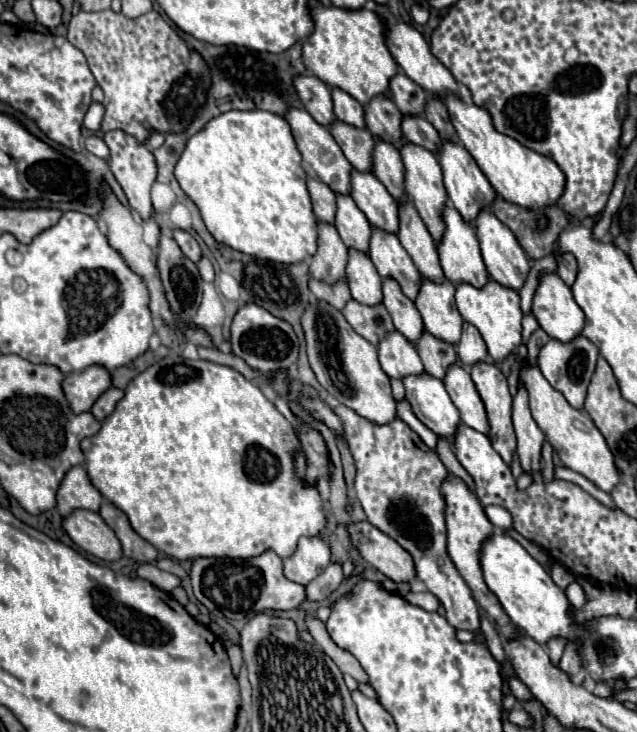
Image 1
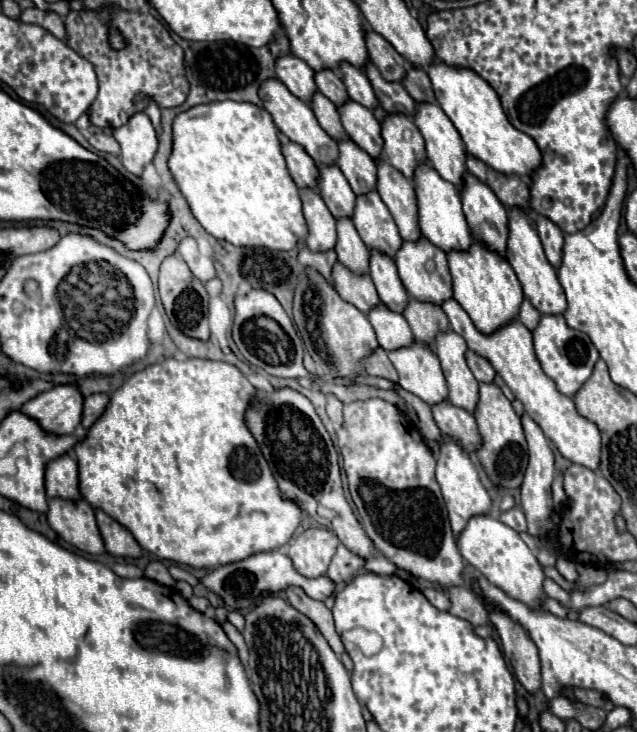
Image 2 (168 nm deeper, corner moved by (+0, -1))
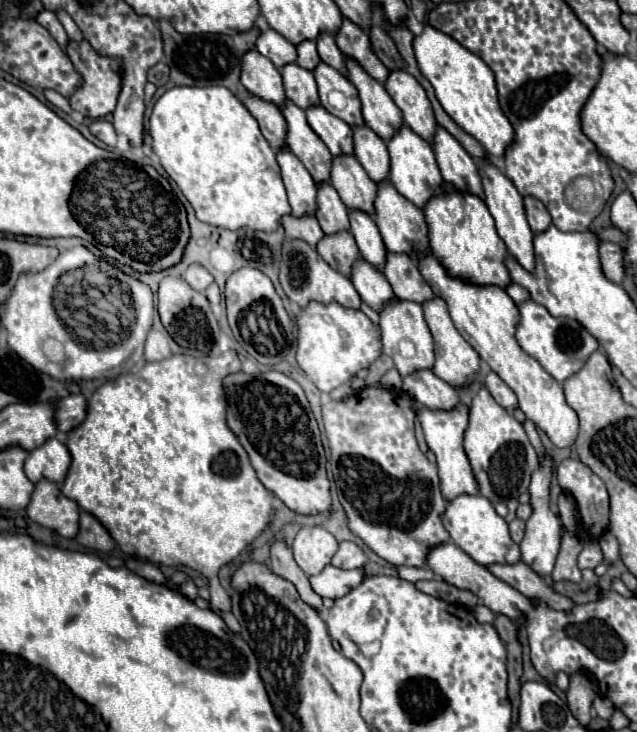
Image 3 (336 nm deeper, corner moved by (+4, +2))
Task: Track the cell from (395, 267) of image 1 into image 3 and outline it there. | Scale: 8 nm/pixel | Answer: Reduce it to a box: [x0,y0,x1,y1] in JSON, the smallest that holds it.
[330,157,378,217]

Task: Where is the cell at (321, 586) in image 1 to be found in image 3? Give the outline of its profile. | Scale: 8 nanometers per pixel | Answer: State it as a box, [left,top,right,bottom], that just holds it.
[332,541,368,569]

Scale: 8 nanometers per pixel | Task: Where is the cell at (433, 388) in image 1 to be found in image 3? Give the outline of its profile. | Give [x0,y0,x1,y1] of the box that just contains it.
[380,301,434,377]

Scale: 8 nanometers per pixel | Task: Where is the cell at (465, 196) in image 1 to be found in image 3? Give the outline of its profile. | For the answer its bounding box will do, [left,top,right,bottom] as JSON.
[384,71,438,145]

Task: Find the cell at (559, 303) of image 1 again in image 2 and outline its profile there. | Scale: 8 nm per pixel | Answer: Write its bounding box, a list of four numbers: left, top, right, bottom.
[506,208,566,314]

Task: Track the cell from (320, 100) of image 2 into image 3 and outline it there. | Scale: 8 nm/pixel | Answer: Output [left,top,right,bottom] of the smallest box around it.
[280,65,320,109]

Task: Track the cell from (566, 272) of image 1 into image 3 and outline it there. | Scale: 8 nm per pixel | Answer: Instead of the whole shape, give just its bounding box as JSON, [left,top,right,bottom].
[524,197,552,233]

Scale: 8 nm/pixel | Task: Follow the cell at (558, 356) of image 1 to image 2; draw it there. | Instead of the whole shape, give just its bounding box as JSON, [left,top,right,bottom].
[532,314,600,396]

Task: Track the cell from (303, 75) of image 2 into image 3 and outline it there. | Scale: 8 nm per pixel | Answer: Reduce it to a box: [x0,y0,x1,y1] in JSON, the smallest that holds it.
[256,29,296,69]

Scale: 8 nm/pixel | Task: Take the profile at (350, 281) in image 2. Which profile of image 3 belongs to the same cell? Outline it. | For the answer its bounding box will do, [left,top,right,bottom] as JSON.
[316,233,360,279]

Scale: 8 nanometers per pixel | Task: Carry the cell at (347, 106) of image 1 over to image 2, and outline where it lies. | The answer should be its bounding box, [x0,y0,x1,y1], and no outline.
[314,68,348,104]

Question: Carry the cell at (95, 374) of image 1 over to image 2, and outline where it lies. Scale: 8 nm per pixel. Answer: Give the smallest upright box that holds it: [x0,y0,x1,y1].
[20,384,84,436]

